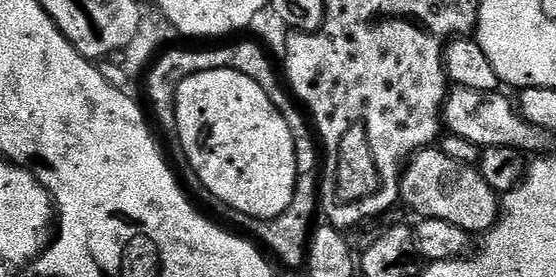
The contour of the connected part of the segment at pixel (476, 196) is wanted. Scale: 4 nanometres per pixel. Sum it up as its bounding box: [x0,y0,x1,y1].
[401,148,499,236]

